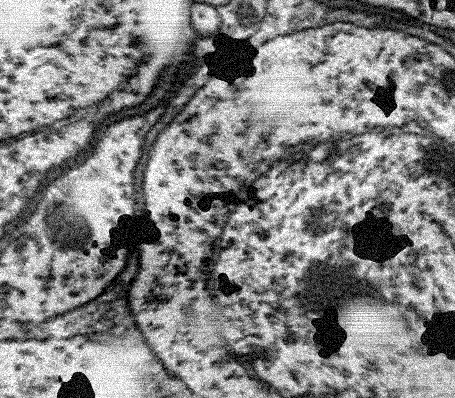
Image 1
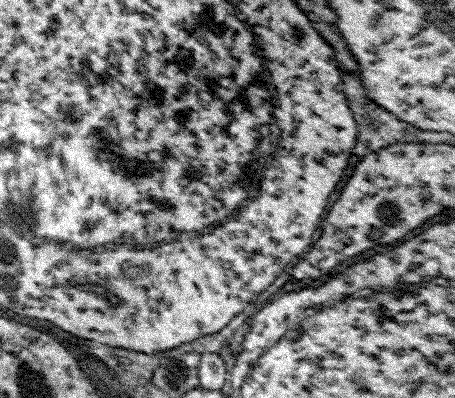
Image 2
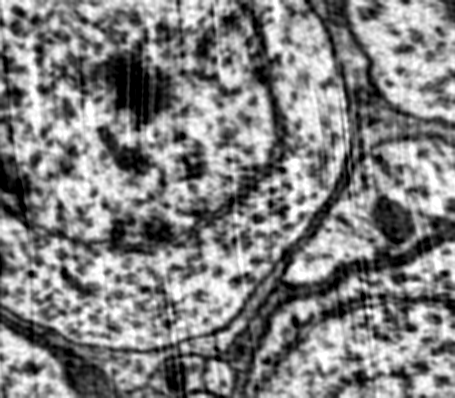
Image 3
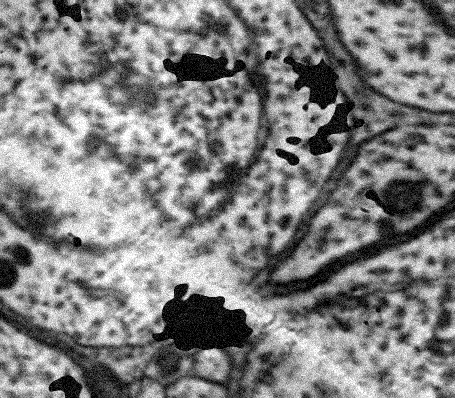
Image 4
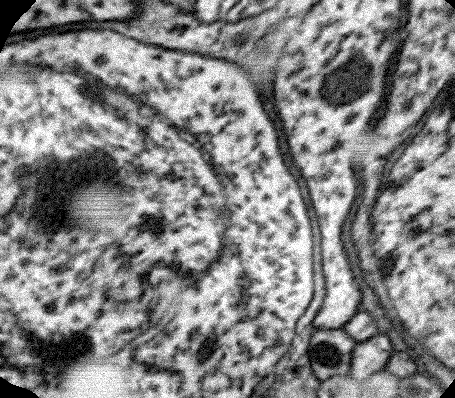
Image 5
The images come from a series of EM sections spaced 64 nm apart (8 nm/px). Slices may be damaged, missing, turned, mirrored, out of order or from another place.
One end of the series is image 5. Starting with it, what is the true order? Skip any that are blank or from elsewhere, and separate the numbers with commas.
5, 1, 3, 4, 2

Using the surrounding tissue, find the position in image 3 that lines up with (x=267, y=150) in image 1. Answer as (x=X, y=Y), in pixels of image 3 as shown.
(x=180, y=248)

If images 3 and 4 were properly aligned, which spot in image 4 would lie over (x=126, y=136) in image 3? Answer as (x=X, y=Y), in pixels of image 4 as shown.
(x=128, y=132)

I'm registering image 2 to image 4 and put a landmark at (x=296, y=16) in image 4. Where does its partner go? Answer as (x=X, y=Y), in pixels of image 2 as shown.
(x=301, y=27)

